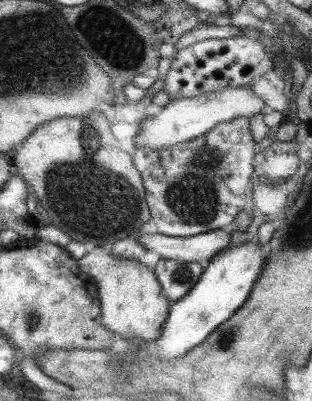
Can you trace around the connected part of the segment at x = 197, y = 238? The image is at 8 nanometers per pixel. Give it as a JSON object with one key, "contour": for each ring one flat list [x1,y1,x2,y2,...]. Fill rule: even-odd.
{"contour":[[223,229,189,237,169,237,159,232,139,233,137,241,160,255,160,259,177,259,185,263,205,264,227,248,231,248,231,233]]}

